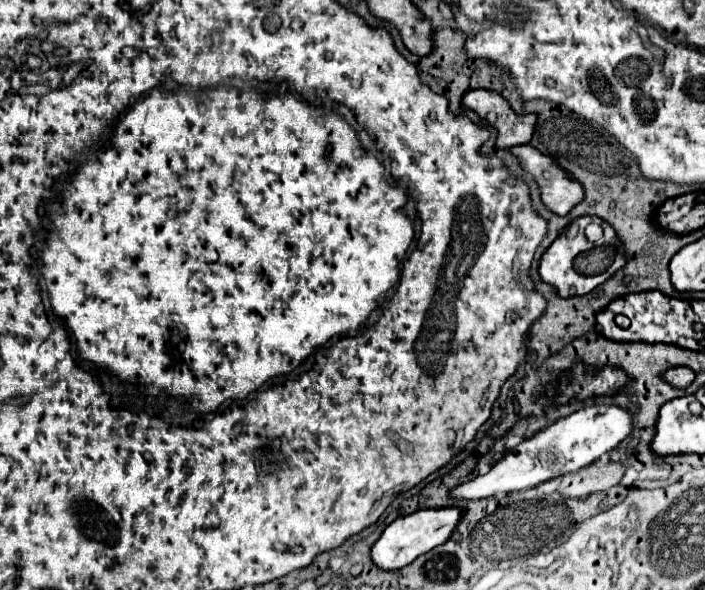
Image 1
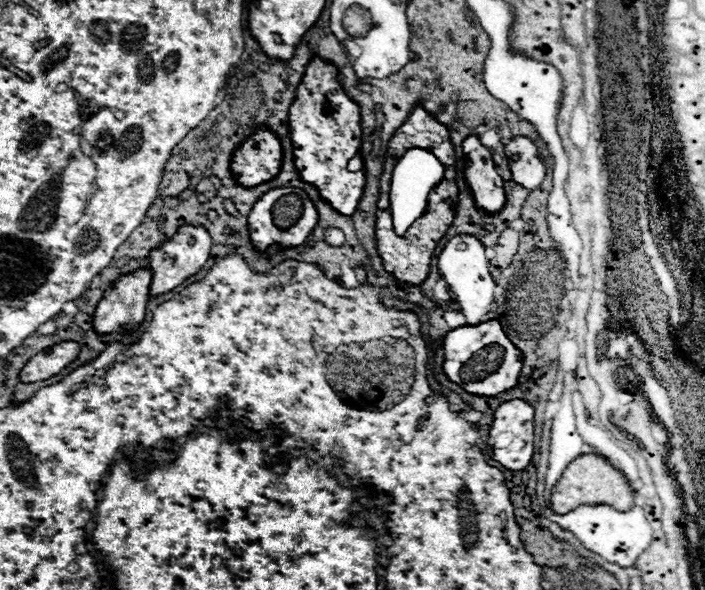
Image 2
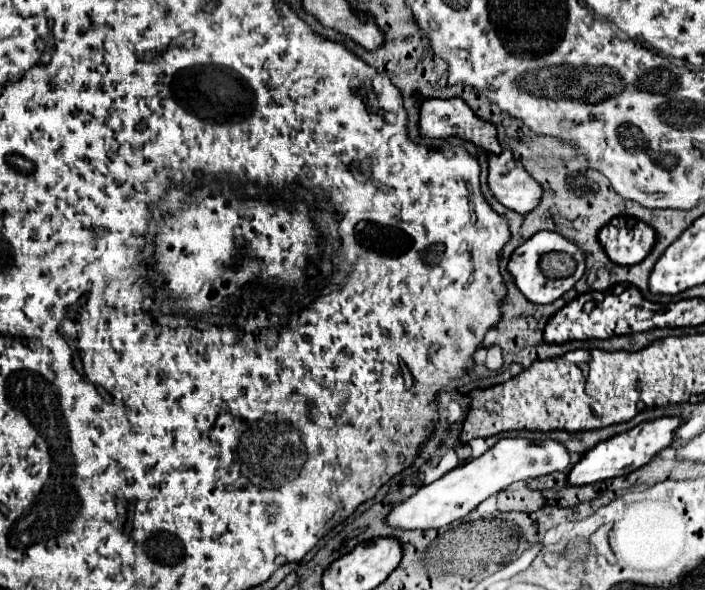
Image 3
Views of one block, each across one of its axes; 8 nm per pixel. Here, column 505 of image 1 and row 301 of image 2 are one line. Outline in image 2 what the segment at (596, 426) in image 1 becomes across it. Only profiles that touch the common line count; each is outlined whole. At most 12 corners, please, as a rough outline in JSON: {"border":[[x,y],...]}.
{"border":[[454,236],[438,268],[468,324],[484,322],[496,282],[486,286],[484,244]]}

